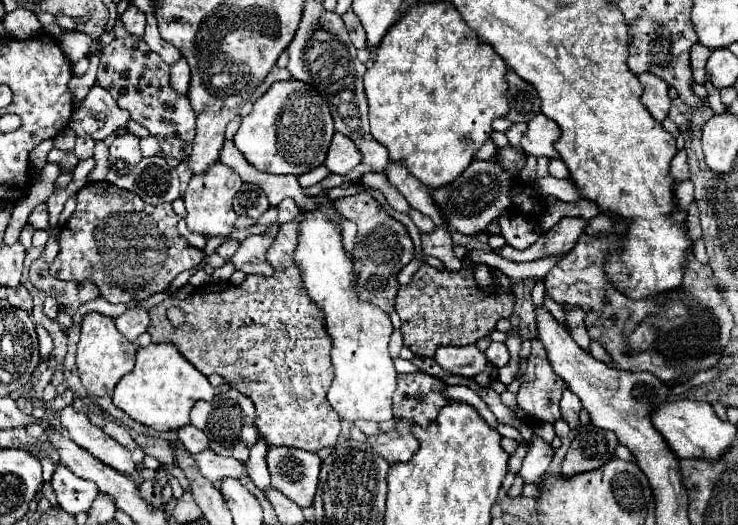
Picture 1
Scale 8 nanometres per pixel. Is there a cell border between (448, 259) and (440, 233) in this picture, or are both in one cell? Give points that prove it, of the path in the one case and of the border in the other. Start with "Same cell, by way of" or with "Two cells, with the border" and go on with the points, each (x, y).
Same cell, by way of (448, 252)

